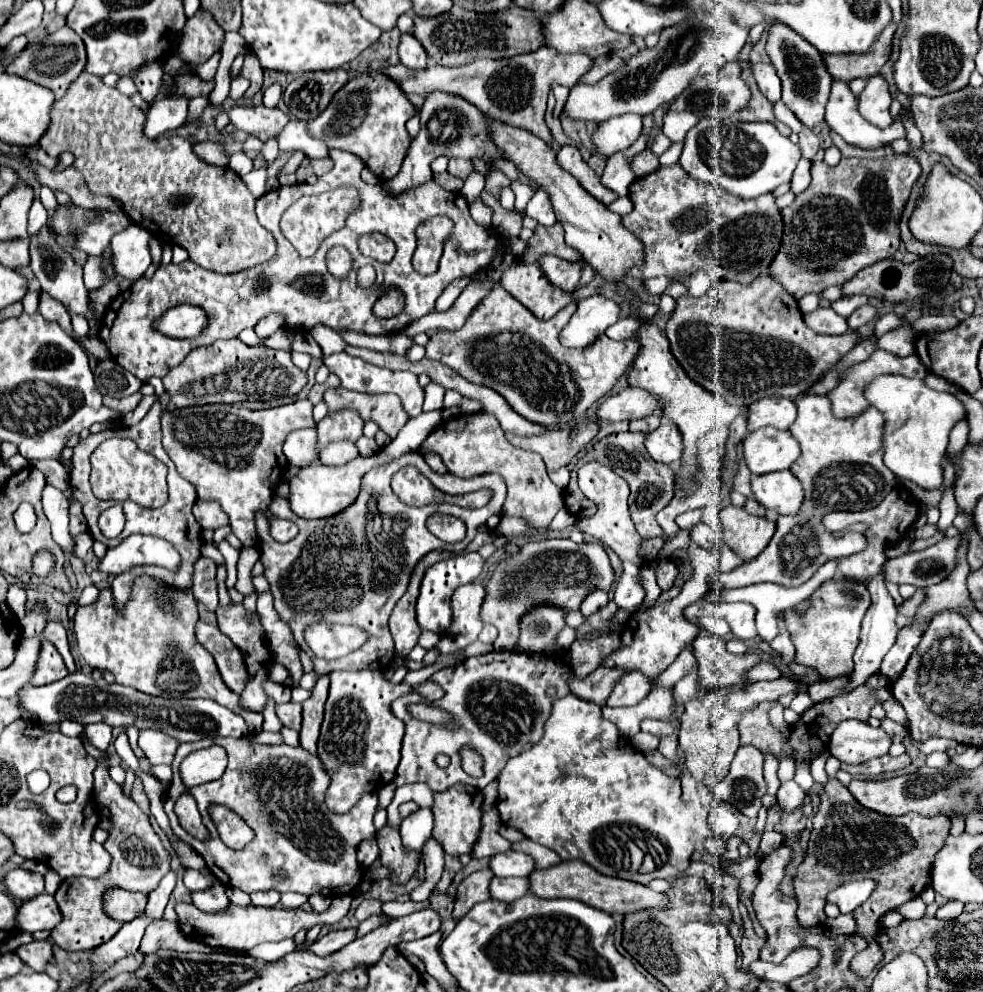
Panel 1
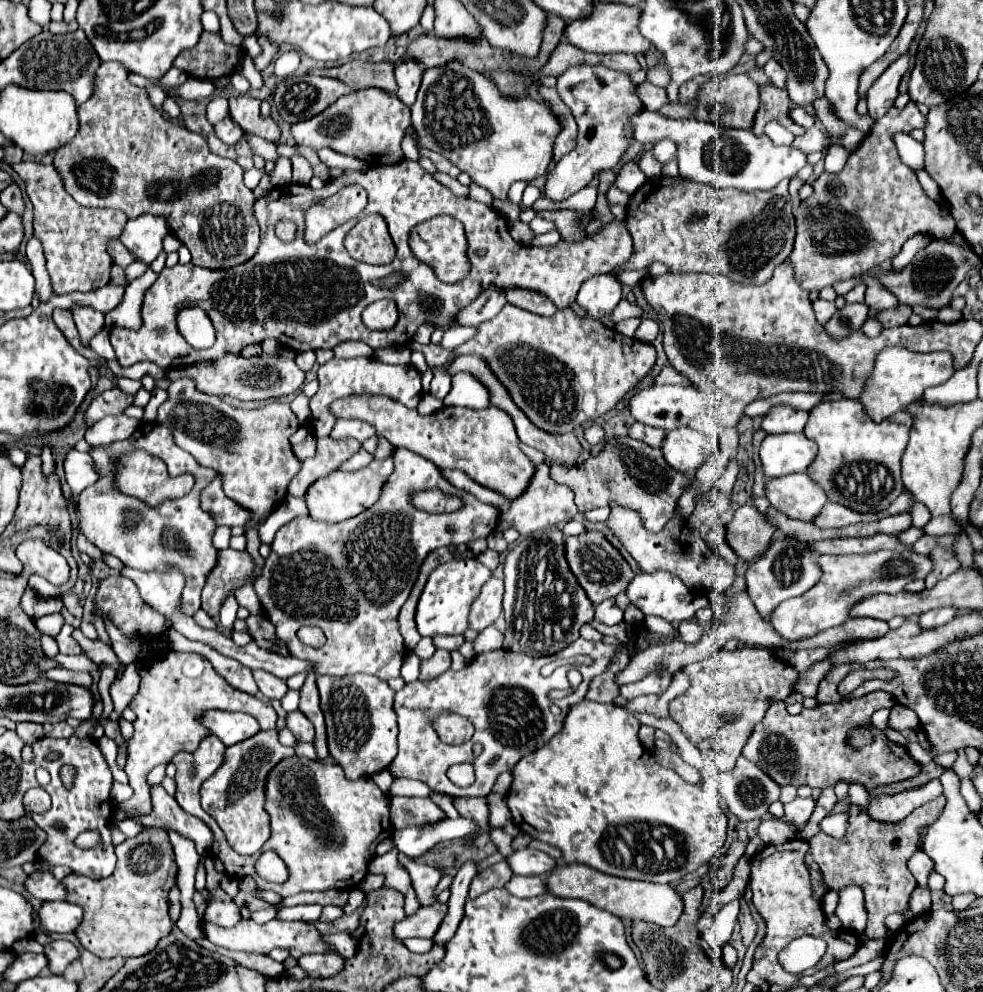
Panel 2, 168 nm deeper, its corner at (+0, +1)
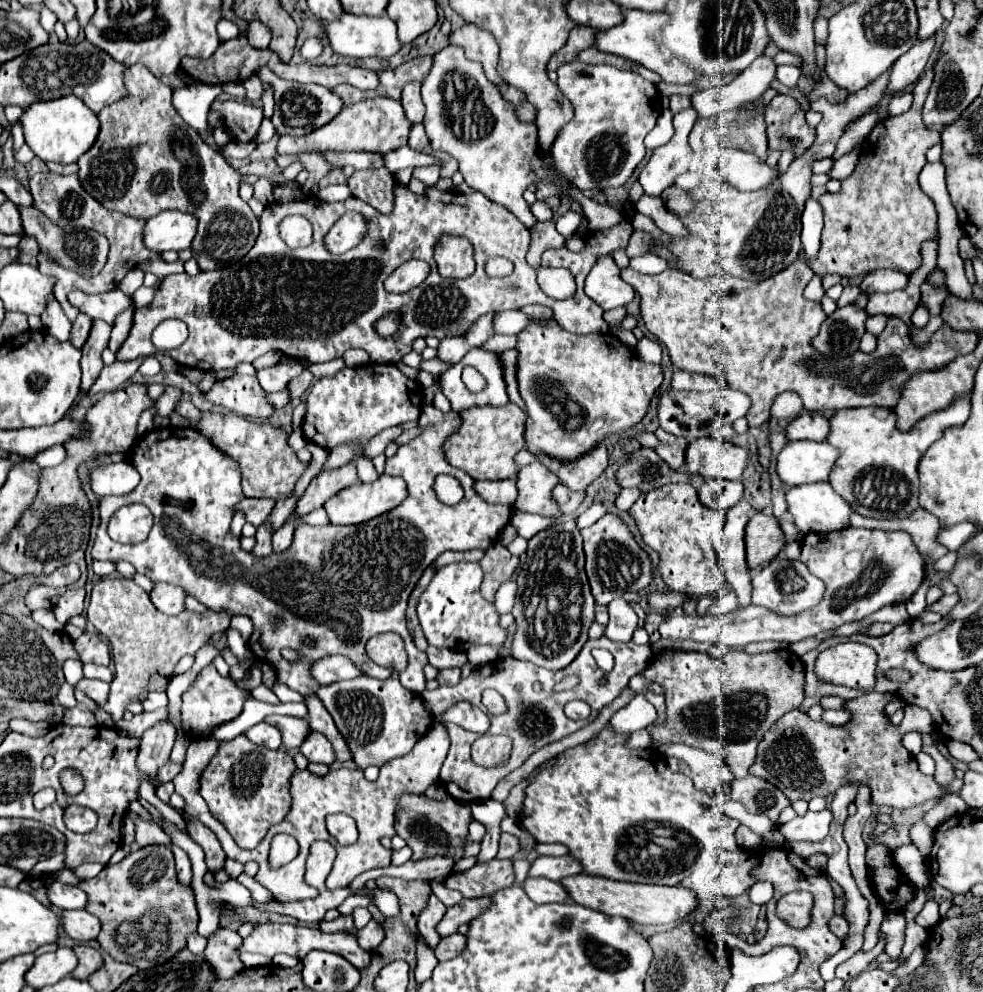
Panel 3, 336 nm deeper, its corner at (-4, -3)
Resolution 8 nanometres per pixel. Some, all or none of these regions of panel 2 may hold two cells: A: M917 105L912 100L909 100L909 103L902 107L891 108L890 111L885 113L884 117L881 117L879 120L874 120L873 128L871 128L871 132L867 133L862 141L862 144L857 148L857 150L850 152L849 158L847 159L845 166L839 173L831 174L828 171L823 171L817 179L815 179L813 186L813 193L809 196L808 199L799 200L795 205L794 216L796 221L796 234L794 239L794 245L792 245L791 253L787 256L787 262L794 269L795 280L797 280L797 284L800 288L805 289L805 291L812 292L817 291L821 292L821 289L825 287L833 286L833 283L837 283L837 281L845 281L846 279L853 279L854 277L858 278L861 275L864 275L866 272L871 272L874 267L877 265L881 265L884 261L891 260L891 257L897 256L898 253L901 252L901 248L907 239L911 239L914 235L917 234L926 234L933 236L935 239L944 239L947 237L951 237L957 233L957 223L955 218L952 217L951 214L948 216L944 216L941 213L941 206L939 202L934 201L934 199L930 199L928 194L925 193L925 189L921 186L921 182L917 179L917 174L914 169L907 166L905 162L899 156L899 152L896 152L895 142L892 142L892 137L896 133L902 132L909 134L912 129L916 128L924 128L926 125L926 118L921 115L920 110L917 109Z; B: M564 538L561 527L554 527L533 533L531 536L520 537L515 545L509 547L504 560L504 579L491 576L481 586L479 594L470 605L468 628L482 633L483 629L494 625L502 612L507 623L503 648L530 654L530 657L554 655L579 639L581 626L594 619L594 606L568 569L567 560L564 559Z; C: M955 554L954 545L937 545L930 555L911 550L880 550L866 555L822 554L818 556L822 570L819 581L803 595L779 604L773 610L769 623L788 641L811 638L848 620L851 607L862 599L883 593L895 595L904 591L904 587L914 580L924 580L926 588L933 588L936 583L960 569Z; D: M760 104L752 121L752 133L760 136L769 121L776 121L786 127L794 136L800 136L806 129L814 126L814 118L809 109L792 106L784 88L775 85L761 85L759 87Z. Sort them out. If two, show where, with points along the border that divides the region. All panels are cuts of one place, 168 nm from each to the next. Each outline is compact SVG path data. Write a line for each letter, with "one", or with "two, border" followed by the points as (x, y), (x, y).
A: one
B: two, border (504, 579), (501, 599), (502, 611)
C: two, border (929, 555), (932, 557), (933, 567), (924, 580)
D: two, border (791, 105), (788, 108), (788, 116), (805, 130)

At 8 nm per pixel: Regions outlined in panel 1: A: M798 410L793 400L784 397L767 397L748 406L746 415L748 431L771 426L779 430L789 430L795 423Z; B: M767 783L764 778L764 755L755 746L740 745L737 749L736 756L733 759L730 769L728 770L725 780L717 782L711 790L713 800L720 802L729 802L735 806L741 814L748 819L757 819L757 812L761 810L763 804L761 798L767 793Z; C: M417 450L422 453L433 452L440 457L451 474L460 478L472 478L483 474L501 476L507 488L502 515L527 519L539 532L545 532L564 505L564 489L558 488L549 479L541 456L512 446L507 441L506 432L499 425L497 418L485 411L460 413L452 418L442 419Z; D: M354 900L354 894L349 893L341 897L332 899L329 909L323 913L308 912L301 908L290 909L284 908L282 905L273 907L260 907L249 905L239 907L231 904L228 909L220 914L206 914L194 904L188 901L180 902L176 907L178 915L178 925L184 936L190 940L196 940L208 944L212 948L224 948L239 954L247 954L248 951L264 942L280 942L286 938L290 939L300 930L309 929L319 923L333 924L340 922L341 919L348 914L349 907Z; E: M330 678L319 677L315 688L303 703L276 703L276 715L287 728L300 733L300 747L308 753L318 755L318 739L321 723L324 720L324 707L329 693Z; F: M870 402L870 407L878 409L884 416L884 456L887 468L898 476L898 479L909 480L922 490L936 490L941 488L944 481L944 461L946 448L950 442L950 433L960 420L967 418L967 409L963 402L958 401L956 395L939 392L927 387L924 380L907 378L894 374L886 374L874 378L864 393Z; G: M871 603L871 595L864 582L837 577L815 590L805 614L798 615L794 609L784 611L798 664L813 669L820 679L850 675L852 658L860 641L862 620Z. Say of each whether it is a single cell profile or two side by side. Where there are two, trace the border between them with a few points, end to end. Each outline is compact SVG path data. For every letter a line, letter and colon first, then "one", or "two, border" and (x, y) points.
A: one
B: one
C: one
D: one
E: two, border (302, 703), (301, 718), (300, 732)
F: one
G: one

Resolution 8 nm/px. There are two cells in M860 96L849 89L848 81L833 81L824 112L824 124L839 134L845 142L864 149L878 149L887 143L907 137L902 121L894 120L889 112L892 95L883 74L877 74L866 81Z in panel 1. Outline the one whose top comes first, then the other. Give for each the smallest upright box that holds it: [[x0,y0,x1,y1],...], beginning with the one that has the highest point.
[[858,74,894,129],[824,81,907,149]]

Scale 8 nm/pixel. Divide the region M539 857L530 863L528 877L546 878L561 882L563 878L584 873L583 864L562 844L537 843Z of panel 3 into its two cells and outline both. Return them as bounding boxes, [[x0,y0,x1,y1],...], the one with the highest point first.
[[536,843,570,856],[528,854,584,882]]

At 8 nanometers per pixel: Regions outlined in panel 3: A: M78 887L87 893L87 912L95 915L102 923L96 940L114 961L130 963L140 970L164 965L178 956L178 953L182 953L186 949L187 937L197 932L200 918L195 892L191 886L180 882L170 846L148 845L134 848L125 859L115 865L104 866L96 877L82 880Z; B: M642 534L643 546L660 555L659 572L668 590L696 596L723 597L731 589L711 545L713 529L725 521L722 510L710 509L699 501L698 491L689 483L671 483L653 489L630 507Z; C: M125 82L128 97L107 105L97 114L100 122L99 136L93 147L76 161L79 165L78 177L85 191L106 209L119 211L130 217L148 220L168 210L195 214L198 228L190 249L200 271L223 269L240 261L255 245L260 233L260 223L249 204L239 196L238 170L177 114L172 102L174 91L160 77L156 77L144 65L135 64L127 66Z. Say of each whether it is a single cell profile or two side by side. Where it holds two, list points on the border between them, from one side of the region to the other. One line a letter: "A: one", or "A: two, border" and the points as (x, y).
A: one
B: one
C: one

